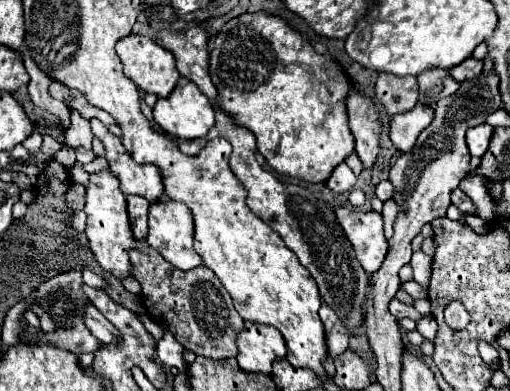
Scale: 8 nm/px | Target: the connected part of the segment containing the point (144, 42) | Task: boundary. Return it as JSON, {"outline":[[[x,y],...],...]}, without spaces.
{"outline":[[[128,35],[116,43],[116,53],[124,65],[124,75],[136,83],[136,87],[144,93],[154,93],[156,97],[168,97],[178,83],[180,73],[176,71],[174,55],[160,47],[156,41],[144,35]]]}

